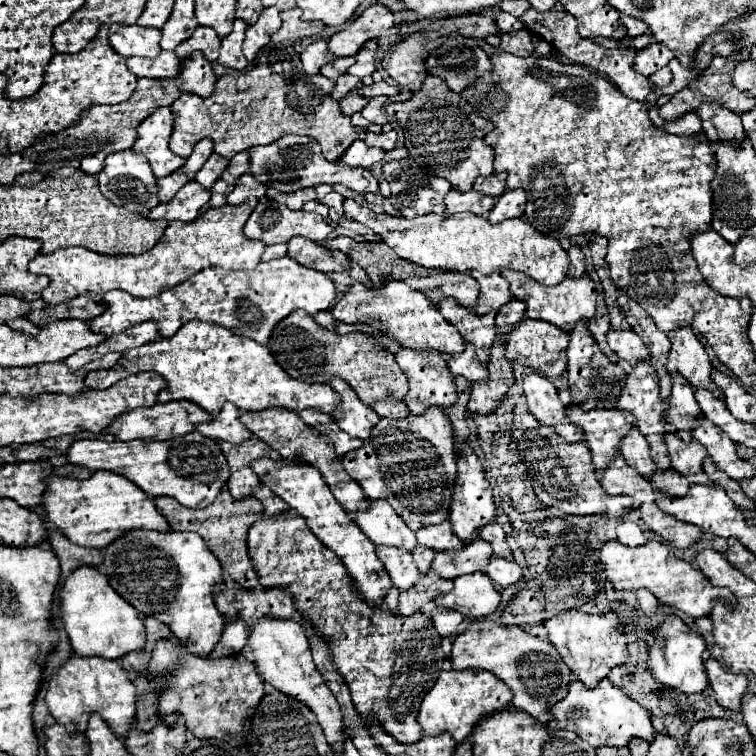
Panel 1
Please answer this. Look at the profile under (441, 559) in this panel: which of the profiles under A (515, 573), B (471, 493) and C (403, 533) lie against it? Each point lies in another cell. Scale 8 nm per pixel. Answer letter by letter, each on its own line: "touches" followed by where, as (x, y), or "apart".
A: touches (488, 563)
B: touches (472, 540)
C: apart

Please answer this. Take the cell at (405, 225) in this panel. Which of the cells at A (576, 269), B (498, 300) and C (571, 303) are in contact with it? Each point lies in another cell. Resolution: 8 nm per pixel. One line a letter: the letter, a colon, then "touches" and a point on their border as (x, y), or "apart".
A: touches (568, 264)
B: touches (490, 274)
C: touches (532, 278)

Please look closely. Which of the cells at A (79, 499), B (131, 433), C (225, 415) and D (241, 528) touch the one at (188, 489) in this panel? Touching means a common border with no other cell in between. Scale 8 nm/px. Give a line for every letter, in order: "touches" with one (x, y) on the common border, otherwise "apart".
A: touches (128, 479)
B: touches (156, 439)
C: touches (206, 436)
D: touches (190, 507)

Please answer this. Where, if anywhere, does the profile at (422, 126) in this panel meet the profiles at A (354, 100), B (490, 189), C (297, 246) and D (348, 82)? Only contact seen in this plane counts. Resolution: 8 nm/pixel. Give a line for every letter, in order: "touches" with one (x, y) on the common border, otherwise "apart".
A: apart
B: touches (480, 175)
C: apart
D: apart

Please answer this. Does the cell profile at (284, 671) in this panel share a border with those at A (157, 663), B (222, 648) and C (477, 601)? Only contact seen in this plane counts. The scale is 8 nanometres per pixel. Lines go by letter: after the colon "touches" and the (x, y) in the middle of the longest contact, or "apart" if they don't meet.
A: touches (257, 670)
B: touches (247, 639)
C: apart

